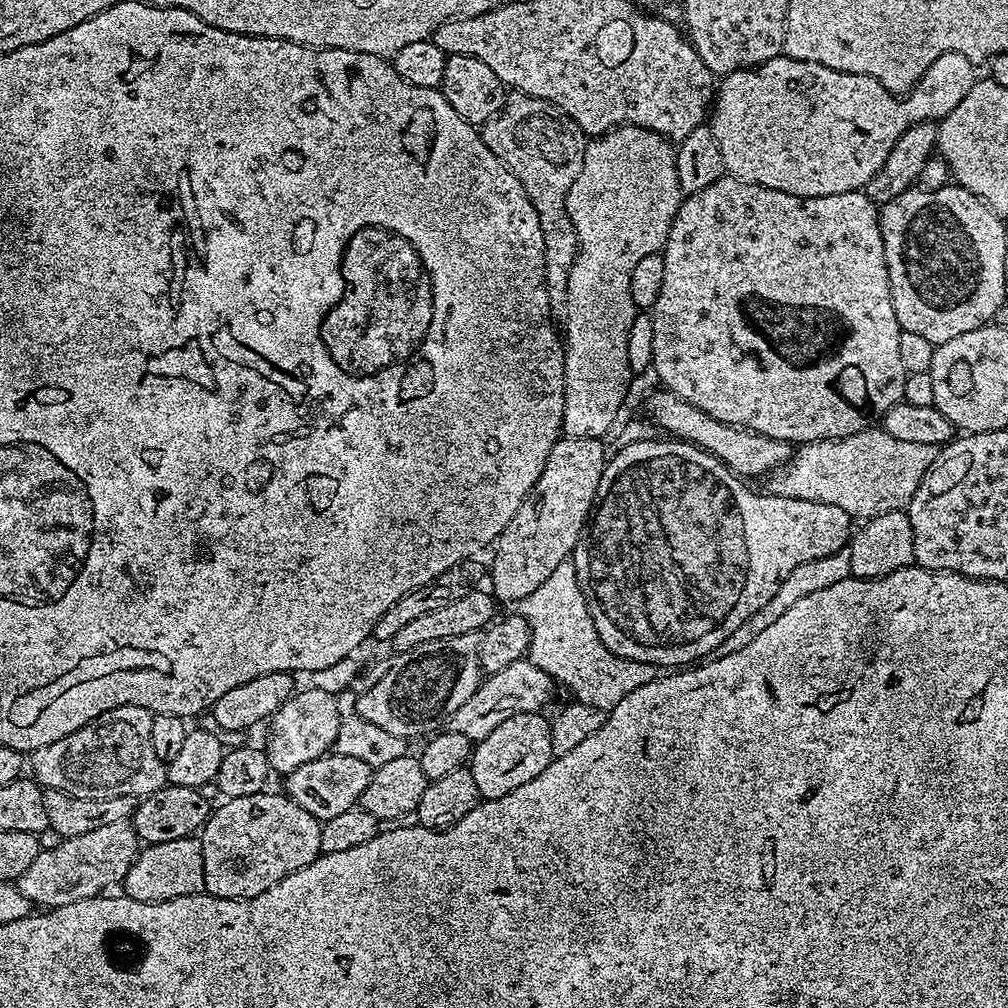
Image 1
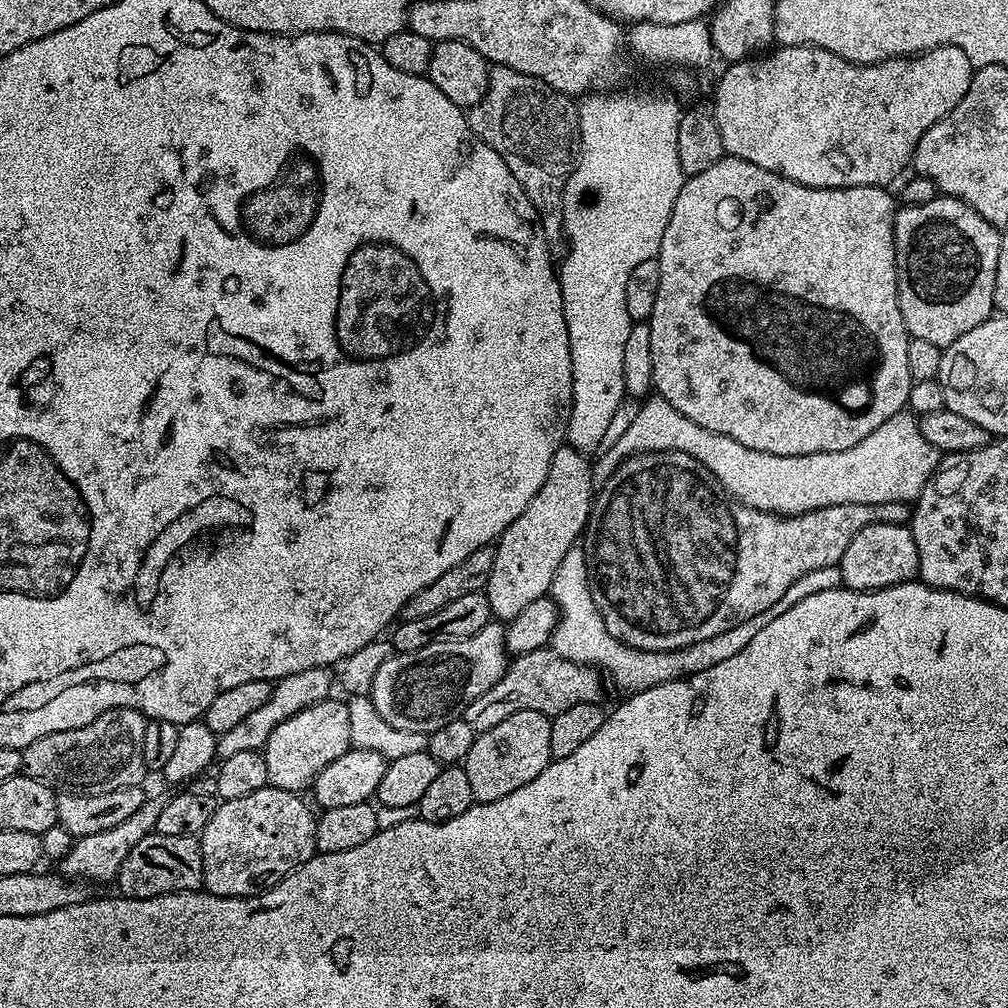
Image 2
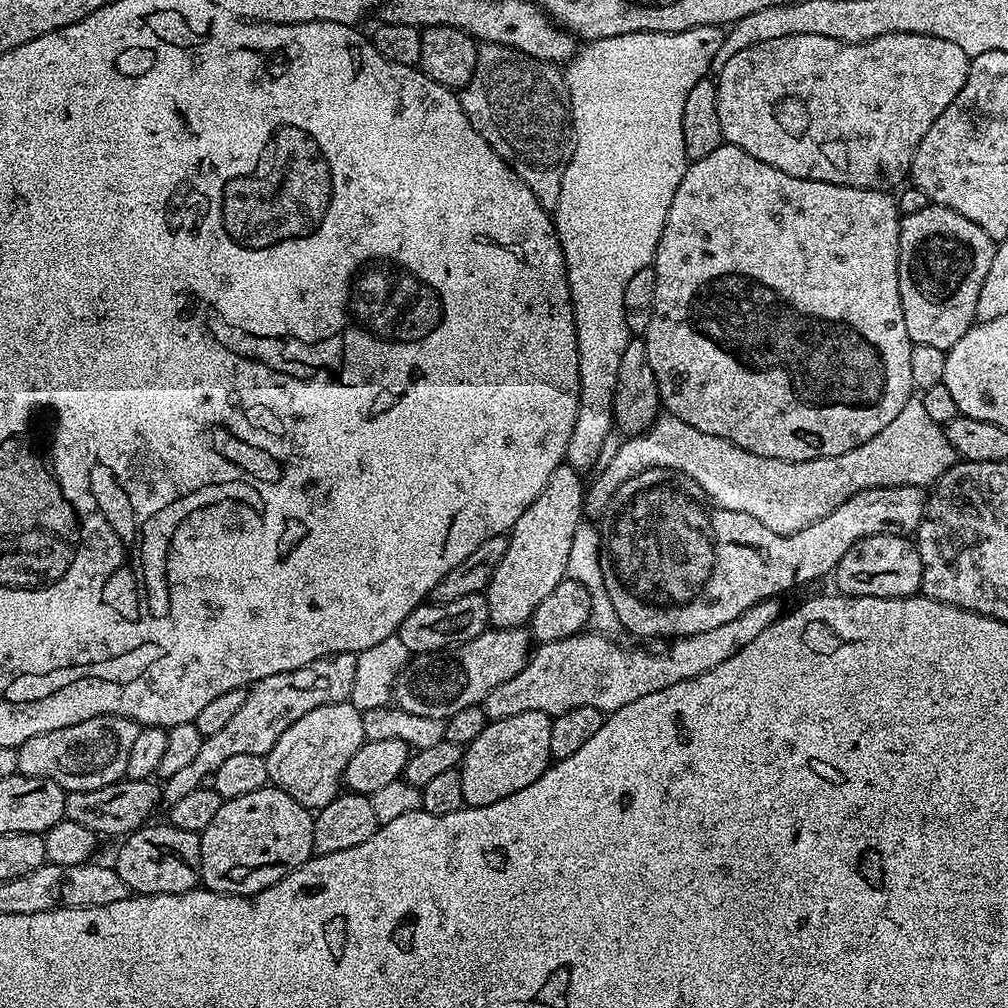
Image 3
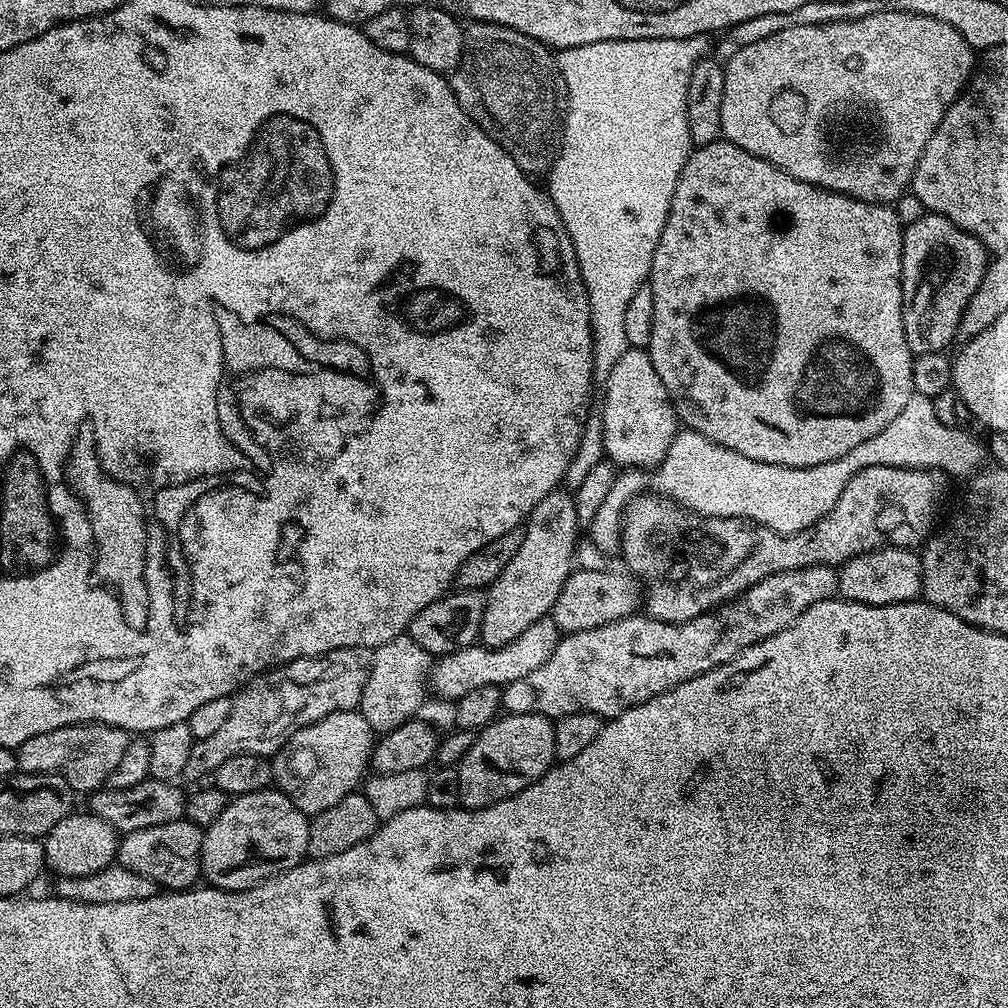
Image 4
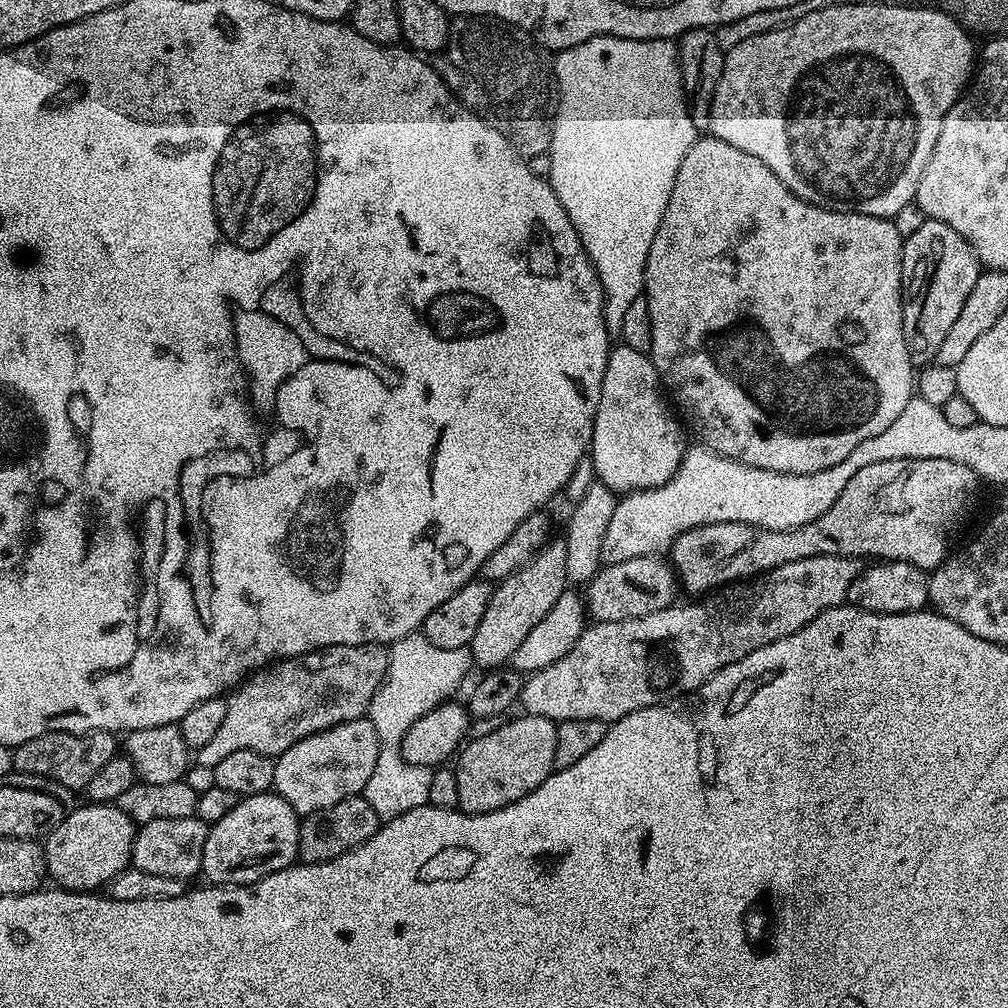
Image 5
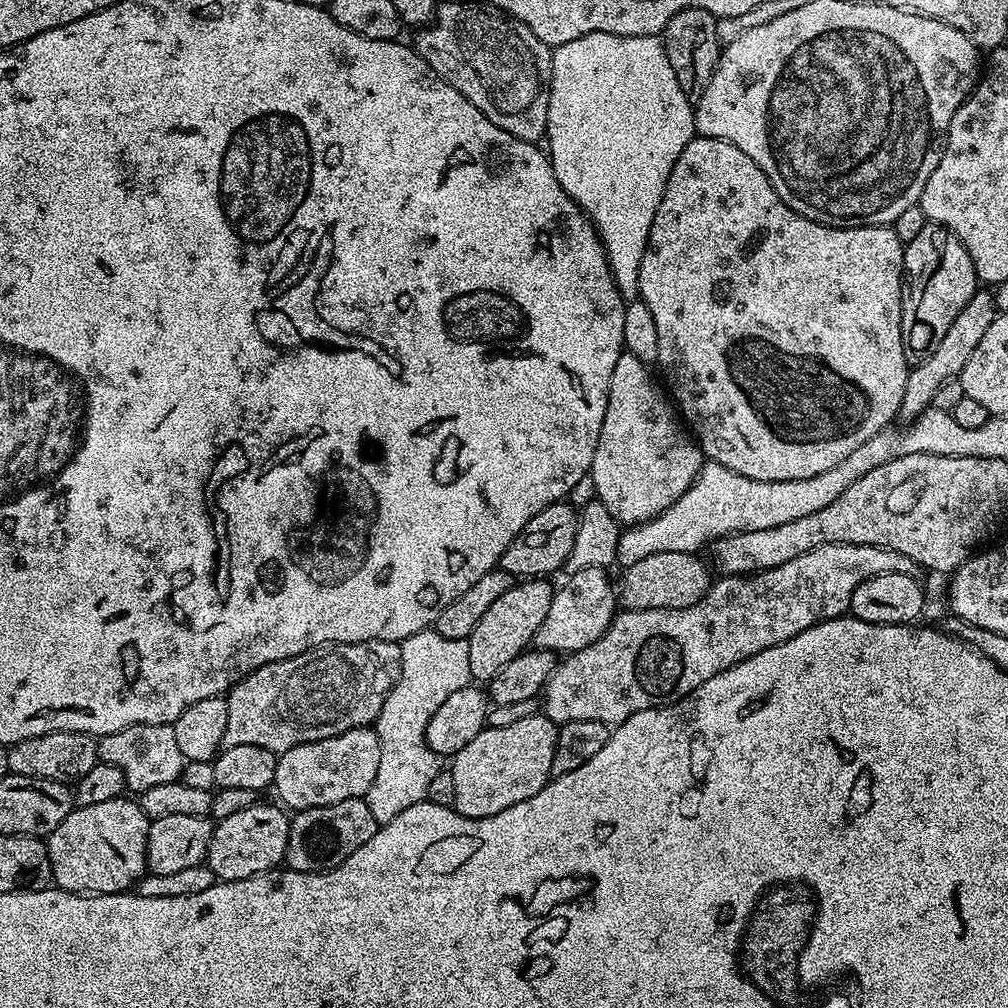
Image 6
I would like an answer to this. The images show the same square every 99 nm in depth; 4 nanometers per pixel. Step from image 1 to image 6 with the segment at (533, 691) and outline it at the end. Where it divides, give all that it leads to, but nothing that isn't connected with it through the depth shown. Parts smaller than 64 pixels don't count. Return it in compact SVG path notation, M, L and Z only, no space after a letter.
M823 544L770 570L743 576L721 575L694 606L621 611L595 644L571 653L565 664L563 661L557 665L542 692L543 711L558 726L571 720L593 720L615 726L626 722L630 714L638 714L638 710L663 708L669 701L683 700L695 688L710 682L714 674L722 674L722 670L770 646L778 646L823 620L845 615L854 590L866 582L866 578L887 572L915 573L917 568L915 561L898 549L865 544Z

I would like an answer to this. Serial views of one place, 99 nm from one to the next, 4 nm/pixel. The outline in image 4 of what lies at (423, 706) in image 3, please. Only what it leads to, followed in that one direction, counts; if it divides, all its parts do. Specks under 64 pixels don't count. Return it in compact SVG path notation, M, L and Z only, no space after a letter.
M545 618L534 622L534 626L522 630L522 634L518 634L518 638L514 638L514 642L510 642L505 648L486 648L477 642L448 656L441 656L432 666L431 691L437 697L458 701L466 694L470 694L470 690L478 690L478 686L491 684L503 686L510 682L518 682L518 678L526 678L526 674L538 670L538 666L542 666L546 658L554 654L561 635L556 623L551 618Z

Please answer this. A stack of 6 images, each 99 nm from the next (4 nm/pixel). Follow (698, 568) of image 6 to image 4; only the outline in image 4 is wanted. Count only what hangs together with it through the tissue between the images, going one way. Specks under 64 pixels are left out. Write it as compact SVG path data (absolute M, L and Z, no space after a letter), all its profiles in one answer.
M577 567L566 578L562 590L552 607L550 618L561 633L594 630L615 620L635 616L642 608L642 585L635 576L627 571L611 572L607 567L602 570L586 570Z

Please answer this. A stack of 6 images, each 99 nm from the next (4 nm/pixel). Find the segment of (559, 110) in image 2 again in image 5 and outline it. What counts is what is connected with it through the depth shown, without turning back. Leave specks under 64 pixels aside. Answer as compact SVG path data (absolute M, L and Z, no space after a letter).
M458 16L449 23L444 51L435 57L434 67L460 102L485 120L498 134L505 136L512 147L525 158L543 157L552 146L552 123L560 98L556 70L549 53L536 39L518 26L496 20L492 16Z

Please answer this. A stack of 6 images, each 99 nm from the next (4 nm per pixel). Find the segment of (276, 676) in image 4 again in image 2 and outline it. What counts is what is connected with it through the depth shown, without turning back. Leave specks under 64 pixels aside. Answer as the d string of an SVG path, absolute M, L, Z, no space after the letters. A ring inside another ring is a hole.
M331 667L298 670L298 674L290 674L286 678L275 681L272 684L270 698L266 698L265 705L258 710L254 710L242 722L238 722L238 726L233 726L230 730L219 733L216 742L217 757L220 760L225 760L234 754L239 754L242 750L261 751L272 731L282 722L286 722L286 718L298 714L306 706L314 706L333 695L332 680L334 684L334 672L333 676L332 672ZM163 795L153 798L146 798L126 822L118 822L118 826L110 826L110 830L102 830L98 834L79 837L73 843L72 848L65 854L64 859L59 861L58 868L69 880L77 882L93 882L92 880L115 881L116 875L120 872L122 862L126 862L126 854L142 842L151 832L156 831L158 814L162 814L162 806L165 797Z

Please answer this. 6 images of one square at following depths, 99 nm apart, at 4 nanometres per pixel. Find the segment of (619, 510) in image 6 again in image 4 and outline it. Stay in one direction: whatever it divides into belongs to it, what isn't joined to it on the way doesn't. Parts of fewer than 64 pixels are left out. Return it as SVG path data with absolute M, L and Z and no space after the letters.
M629 347L602 382L602 388L604 409L599 409L598 415L602 422L605 457L625 469L655 469L664 460L670 442L676 437L678 421L672 399L668 397L666 386L662 386L662 378L658 378L647 351Z

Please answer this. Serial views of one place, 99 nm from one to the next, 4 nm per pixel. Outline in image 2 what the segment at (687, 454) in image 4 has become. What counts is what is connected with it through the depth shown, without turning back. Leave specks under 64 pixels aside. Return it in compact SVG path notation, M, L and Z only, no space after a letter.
M652 394L640 404L638 414L634 422L627 427L627 431L619 437L606 454L597 455L592 464L592 483L599 486L605 484L614 474L614 470L623 460L630 456L636 456L640 452L681 452L690 454L720 485L724 487L725 493L740 503L757 508L763 512L773 512L775 516L797 516L810 510L818 510L822 506L838 506L858 502L859 504L881 504L882 502L902 502L908 504L915 501L926 482L935 474L940 467L942 453L926 438L922 438L920 421L911 411L905 410L894 414L874 434L862 438L858 446L850 446L841 452L819 452L818 454L802 454L801 456L779 456L778 454L766 454L762 450L750 450L750 446L742 446L742 442L734 442L734 438L726 438L726 434L714 434L714 430L706 430L706 426L698 426L698 422L690 422L686 414L678 414L666 398Z

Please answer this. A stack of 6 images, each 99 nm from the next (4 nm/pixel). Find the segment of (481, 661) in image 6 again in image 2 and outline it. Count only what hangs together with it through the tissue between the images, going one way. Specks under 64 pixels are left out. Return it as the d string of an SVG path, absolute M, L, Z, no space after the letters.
M561 446L554 454L554 458L550 458L550 470L546 482L542 482L542 490L538 490L538 494L534 494L534 498L530 498L530 506L526 506L526 510L522 510L522 514L518 514L518 518L514 518L514 522L510 522L510 526L500 535L499 540L495 541L494 547L496 557L494 558L494 566L492 572L488 575L488 586L486 595L490 602L490 610L493 617L497 621L507 622L518 618L518 614L522 614L522 610L526 610L526 606L530 606L530 602L538 602L538 598L548 596L552 590L552 579L554 574L558 574L558 566L562 566L562 558L566 558L566 550L570 550L570 546L574 546L581 539L579 536L585 535L586 529L590 524L592 514L592 501L594 499L594 485L592 483L592 464L589 457L585 453L579 452L577 448L571 446Z

